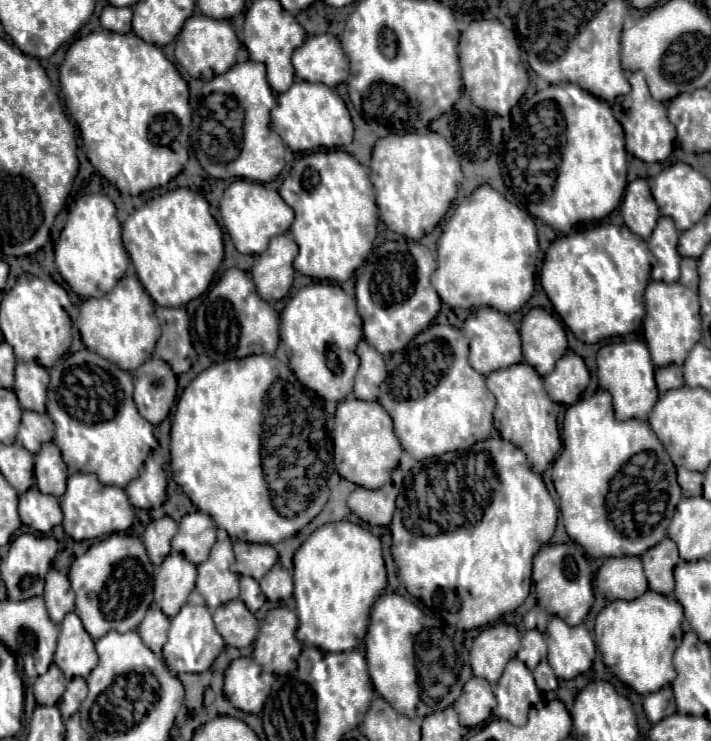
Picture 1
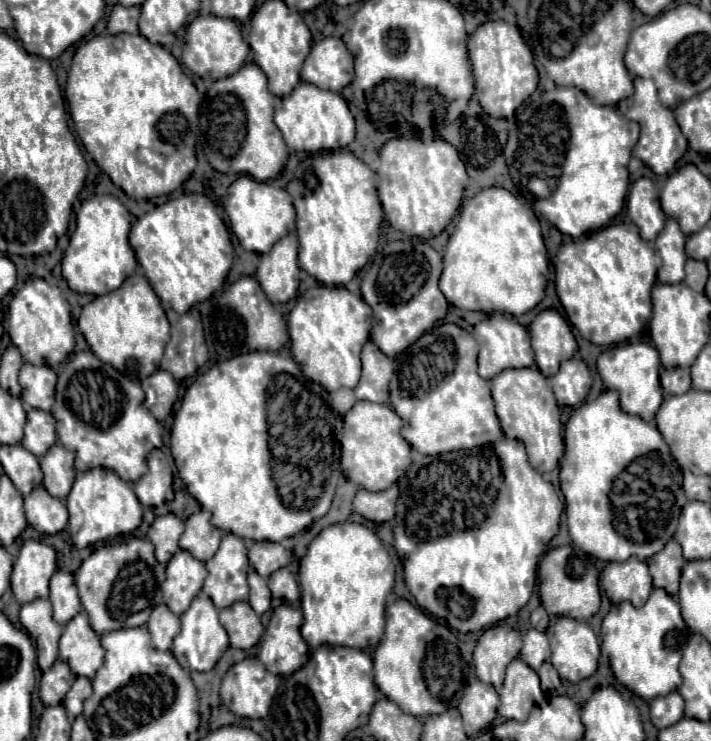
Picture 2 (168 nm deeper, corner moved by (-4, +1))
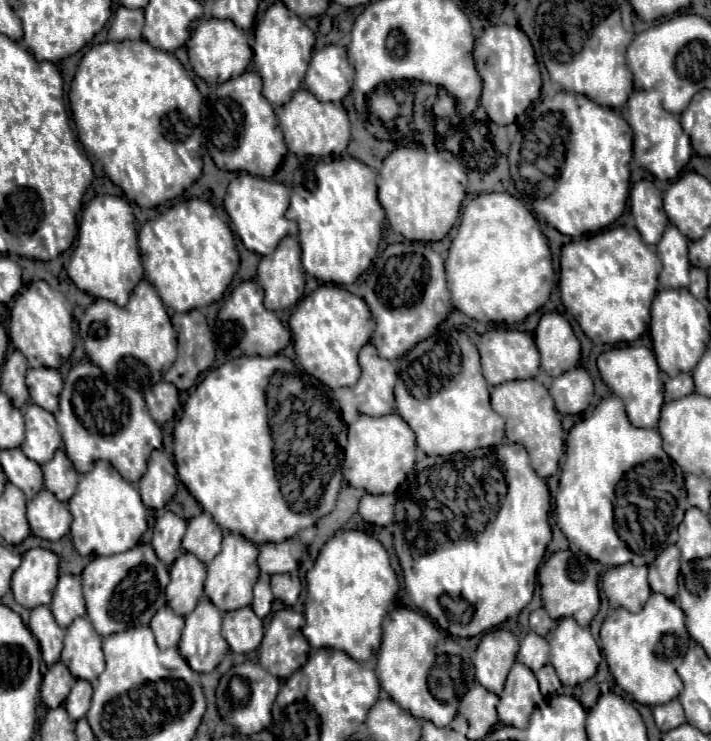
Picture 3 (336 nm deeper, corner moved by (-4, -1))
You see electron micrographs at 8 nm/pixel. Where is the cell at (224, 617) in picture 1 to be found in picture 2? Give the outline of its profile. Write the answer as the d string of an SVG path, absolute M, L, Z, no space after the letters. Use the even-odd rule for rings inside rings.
M237 602L219 612L219 622L229 634L231 648L251 648L259 642L263 626L259 616L253 612L249 602Z

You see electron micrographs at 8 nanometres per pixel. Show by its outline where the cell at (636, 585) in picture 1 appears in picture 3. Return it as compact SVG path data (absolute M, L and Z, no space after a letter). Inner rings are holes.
M623 564L607 570L603 576L603 592L611 606L639 612L651 596L651 588L647 584L647 566Z

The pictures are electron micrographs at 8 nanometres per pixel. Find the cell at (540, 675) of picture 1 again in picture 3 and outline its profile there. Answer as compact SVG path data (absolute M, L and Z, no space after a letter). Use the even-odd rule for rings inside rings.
M545 664L539 672L537 672L537 680L541 686L541 693L544 697L550 697L556 692L561 692L562 682L559 682L555 668L551 664Z

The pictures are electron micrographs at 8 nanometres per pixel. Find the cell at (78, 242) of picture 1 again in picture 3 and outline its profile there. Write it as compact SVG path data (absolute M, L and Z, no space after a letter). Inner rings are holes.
M95 196L83 210L79 222L79 244L71 254L67 266L69 278L75 286L93 298L105 298L119 306L127 304L131 290L143 278L143 264L137 246L135 216L131 206L121 196Z

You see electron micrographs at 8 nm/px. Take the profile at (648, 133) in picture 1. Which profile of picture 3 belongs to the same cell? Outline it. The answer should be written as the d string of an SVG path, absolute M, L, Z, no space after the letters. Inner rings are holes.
M635 90L621 108L621 116L633 130L633 160L659 180L675 180L693 152L679 120L663 110L659 94L653 90Z

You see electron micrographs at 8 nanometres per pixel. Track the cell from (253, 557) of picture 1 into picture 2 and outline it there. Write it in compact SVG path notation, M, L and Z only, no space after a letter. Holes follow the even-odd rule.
M249 542L247 544L249 564L261 574L269 578L275 570L287 566L291 562L291 552L275 542Z

